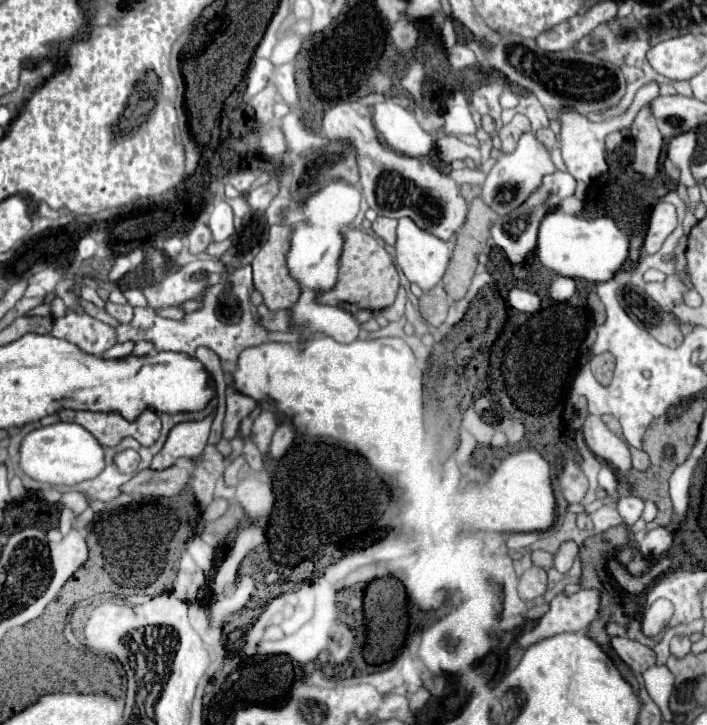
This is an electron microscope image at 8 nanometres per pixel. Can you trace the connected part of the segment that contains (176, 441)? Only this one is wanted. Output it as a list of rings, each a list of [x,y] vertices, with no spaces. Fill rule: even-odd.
[[[214,414],[206,416],[204,420],[192,420],[192,422],[180,422],[176,424],[164,448],[154,456],[152,468],[162,470],[172,466],[178,458],[196,458],[202,454],[208,434],[210,434],[210,424],[212,424]]]

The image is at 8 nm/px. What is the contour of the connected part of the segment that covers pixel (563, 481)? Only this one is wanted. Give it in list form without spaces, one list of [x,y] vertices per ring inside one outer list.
[[[568,462],[564,466],[564,472],[558,478],[560,490],[564,494],[564,498],[568,500],[568,504],[578,504],[582,502],[586,490],[588,490],[588,480],[584,476],[584,472],[580,470],[580,466],[576,466],[574,462]]]

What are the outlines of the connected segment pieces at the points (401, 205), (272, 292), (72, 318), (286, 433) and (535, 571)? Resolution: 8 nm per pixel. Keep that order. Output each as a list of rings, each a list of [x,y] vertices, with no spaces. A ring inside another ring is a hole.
[[[338,102],[324,112],[322,130],[330,140],[348,140],[356,146],[360,164],[360,190],[364,200],[378,216],[410,218],[414,224],[440,240],[450,240],[466,220],[468,202],[462,198],[458,184],[442,174],[428,158],[410,158],[398,154],[378,140],[372,120],[358,116],[350,104]]]
[[[270,226],[268,242],[260,248],[252,262],[254,288],[262,294],[268,310],[278,312],[292,306],[298,298],[298,286],[284,266],[284,254],[288,252],[288,226]]]
[[[66,310],[64,316],[54,318],[50,334],[72,342],[82,352],[92,356],[100,356],[116,344],[116,330],[112,326],[76,310]]]
[[[282,422],[278,426],[278,430],[274,432],[274,438],[272,438],[272,444],[270,444],[270,456],[282,458],[286,454],[286,450],[290,448],[290,444],[294,442],[294,438],[296,438],[296,432],[292,430],[292,426],[288,422]]]
[[[540,566],[528,568],[520,578],[518,592],[520,592],[522,600],[534,600],[538,596],[544,596],[544,592],[546,592],[546,570]]]

